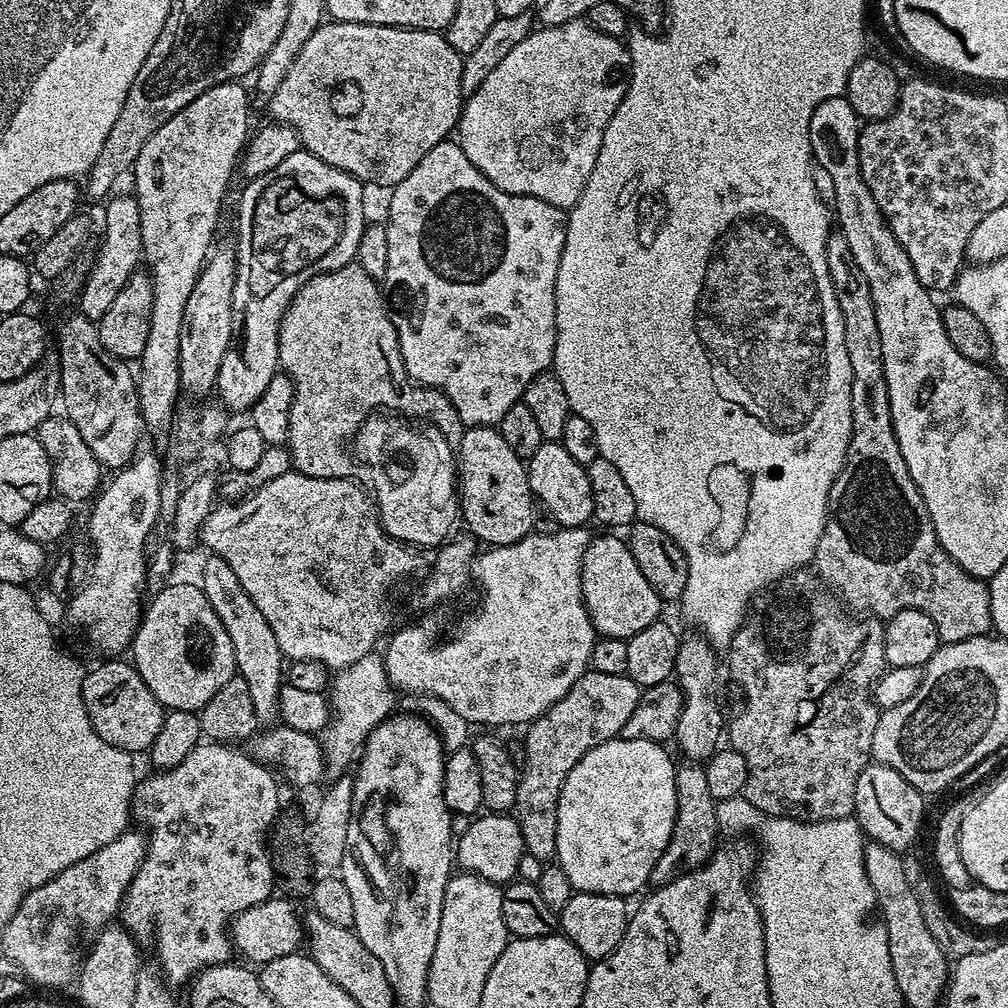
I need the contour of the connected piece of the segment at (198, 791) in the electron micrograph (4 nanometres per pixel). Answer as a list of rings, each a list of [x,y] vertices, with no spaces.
[[[201,742],[197,744],[193,752],[186,754],[186,758],[182,758],[182,762],[163,770],[153,771],[153,776],[148,776],[145,780],[143,777],[137,783],[136,793],[132,796],[131,819],[133,821],[141,820],[145,824],[143,827],[147,829],[146,847],[140,869],[134,874],[128,891],[124,893],[124,900],[120,904],[118,916],[124,927],[140,942],[143,942],[151,934],[152,924],[156,927],[156,956],[160,959],[161,968],[159,968],[159,971],[166,977],[167,983],[172,986],[184,983],[184,985],[187,985],[193,979],[195,973],[203,972],[205,968],[213,968],[215,964],[229,963],[231,956],[228,955],[233,955],[234,952],[230,935],[230,925],[233,918],[242,914],[247,908],[258,906],[263,900],[269,899],[274,892],[272,863],[268,857],[266,833],[271,829],[272,823],[276,821],[282,808],[282,805],[280,805],[280,788],[276,785],[277,777],[265,765],[259,764],[247,751],[239,752],[236,748],[239,747],[229,746],[224,742]]]

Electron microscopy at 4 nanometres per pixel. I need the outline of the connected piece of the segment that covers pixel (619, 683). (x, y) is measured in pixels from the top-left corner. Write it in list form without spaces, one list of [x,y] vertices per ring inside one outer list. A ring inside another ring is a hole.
[[[594,671],[583,672],[582,675],[574,682],[574,686],[570,686],[570,690],[558,702],[554,702],[554,706],[550,706],[548,712],[543,712],[537,720],[532,721],[527,725],[524,736],[524,760],[522,756],[522,771],[520,773],[520,781],[518,782],[518,798],[516,799],[516,807],[514,815],[518,826],[522,830],[522,842],[524,843],[524,850],[527,855],[538,858],[545,862],[551,861],[556,855],[556,847],[558,846],[558,798],[562,794],[562,786],[566,782],[566,778],[570,774],[570,770],[574,770],[574,766],[578,766],[578,762],[590,750],[594,750],[594,746],[602,746],[607,740],[615,740],[621,735],[623,727],[630,719],[630,714],[633,713],[634,708],[638,706],[642,689],[639,684],[635,684],[633,680],[627,676],[619,676],[618,674],[598,674]]]

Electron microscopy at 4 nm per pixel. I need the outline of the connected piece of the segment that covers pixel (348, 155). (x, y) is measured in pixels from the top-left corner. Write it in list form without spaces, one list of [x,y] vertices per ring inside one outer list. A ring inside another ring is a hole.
[[[332,20],[321,24],[314,34],[310,34],[306,46],[298,50],[298,58],[294,58],[294,64],[286,70],[286,76],[276,90],[270,93],[272,100],[268,108],[272,111],[271,119],[277,124],[288,124],[298,134],[303,151],[314,154],[322,158],[330,166],[338,170],[348,172],[356,180],[363,182],[365,185],[377,184],[380,188],[391,190],[395,188],[434,146],[438,146],[444,140],[453,135],[454,129],[460,122],[460,109],[464,107],[466,94],[462,90],[462,66],[464,57],[454,46],[450,46],[447,35],[438,32],[427,32],[421,28],[395,28],[385,24],[359,24],[358,22],[342,22],[341,20]]]

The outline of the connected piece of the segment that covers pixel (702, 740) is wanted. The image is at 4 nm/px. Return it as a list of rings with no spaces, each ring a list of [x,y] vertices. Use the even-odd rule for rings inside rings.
[[[700,634],[681,639],[674,680],[684,693],[684,705],[674,737],[683,759],[688,762],[707,762],[716,755],[722,744],[722,733],[726,728],[726,716],[720,713],[720,704],[712,697],[716,688],[717,649]],[[721,740],[721,744],[720,744]],[[720,744],[720,745],[719,745]]]

